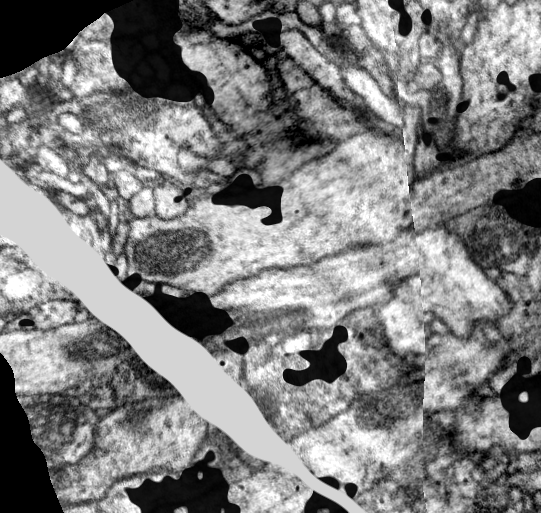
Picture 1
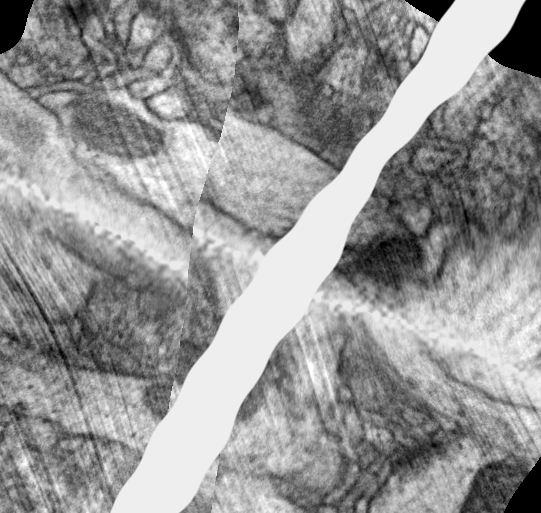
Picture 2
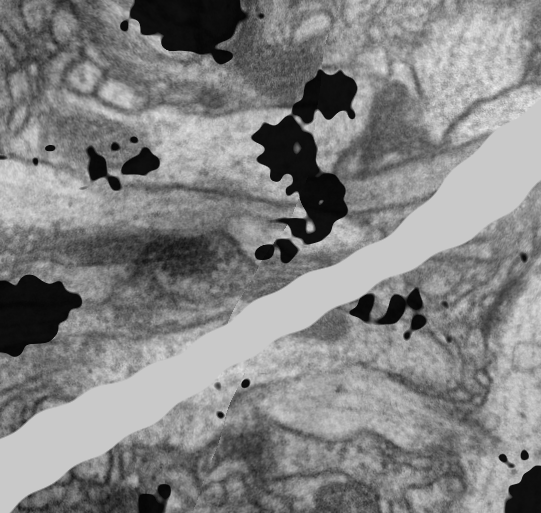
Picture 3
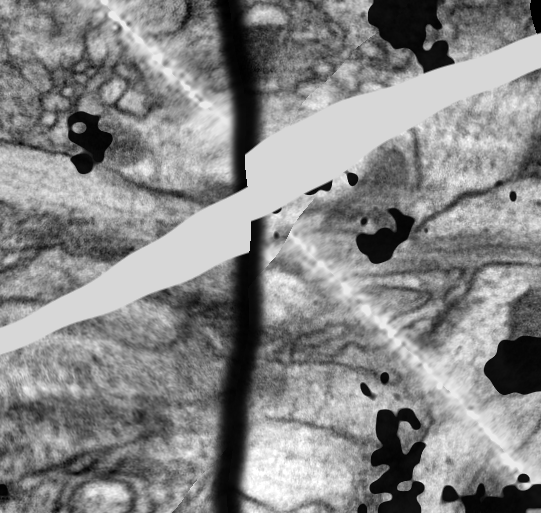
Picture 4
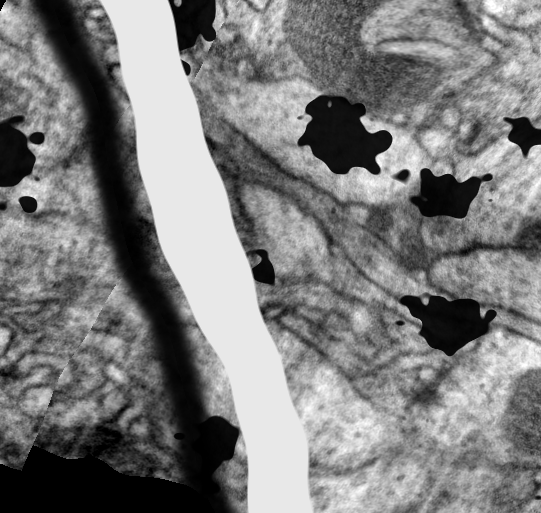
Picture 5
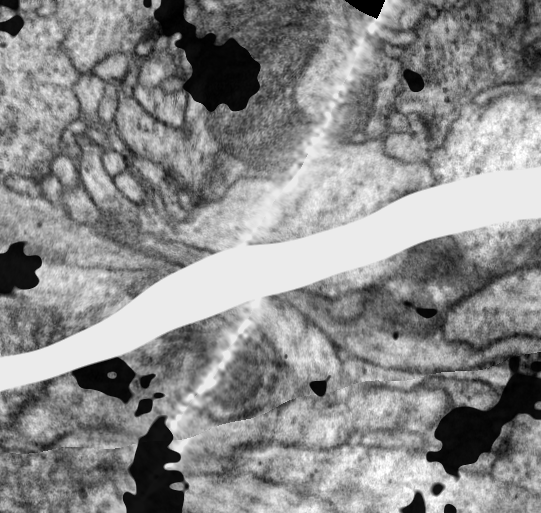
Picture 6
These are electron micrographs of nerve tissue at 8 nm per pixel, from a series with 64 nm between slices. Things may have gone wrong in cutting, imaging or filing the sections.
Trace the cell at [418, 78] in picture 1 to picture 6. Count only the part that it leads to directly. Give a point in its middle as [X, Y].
[406, 147]

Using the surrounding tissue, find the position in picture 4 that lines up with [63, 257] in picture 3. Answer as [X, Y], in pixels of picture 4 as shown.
[73, 247]

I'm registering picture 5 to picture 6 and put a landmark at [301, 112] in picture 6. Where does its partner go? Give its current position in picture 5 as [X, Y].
[362, 47]

